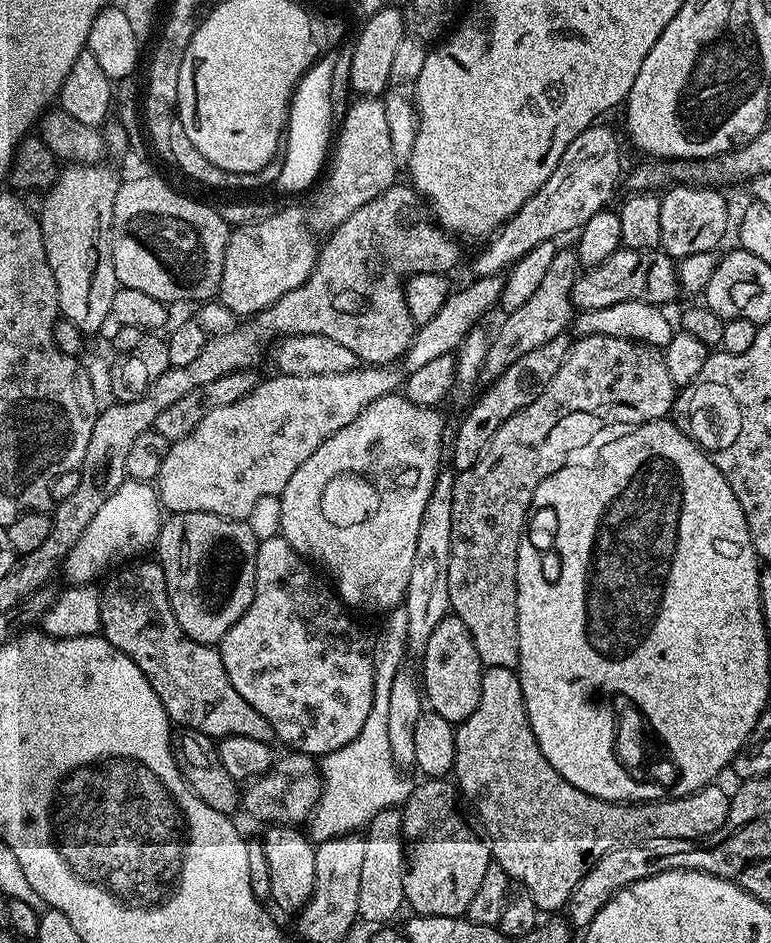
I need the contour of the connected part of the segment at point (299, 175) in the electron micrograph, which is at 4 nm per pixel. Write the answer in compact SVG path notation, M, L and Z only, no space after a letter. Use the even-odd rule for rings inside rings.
M328 50L317 55L315 62L308 67L304 79L296 85L296 91L292 94L286 139L282 144L282 159L279 161L280 170L278 166L274 176L275 187L280 187L284 192L306 191L312 183L315 185L321 179L325 171L326 161L330 156L330 141L334 136L334 120L332 124L334 93L330 82L338 67L338 56L334 52Z

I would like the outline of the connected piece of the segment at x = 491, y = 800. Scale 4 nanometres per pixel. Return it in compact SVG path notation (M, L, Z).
M485 667L482 674L482 698L478 710L470 714L456 728L454 754L454 780L459 791L476 807L484 823L486 839L493 861L508 875L509 881L521 884L523 891L532 897L536 907L544 914L556 914L567 905L570 894L578 882L592 869L592 864L611 848L624 844L642 844L660 838L701 840L714 834L726 822L730 810L730 796L719 788L719 783L707 784L689 796L677 800L650 800L647 802L613 802L594 798L578 786L566 782L542 754L528 725L526 706L522 698L520 677L511 668Z

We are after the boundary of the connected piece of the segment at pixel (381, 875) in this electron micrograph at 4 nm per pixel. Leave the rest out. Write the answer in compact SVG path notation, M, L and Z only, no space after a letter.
M399 807L384 808L363 833L366 855L362 866L362 882L358 889L359 919L372 926L384 926L405 907L404 873L406 871L406 837L404 835L404 814Z

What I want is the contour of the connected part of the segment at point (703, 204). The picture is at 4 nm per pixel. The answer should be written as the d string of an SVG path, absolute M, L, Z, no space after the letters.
M677 183L669 187L669 192L660 196L662 206L662 238L660 248L673 258L680 256L703 257L706 252L716 252L719 244L723 242L724 235L728 232L728 200L720 190L715 187L693 186Z

